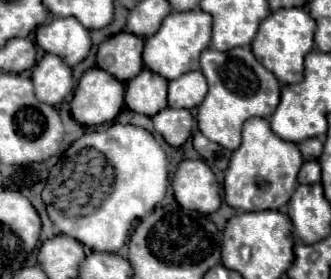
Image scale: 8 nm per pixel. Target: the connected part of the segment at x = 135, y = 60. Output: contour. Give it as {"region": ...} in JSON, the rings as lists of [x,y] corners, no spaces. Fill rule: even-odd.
{"region":[[[120,32],[98,46],[96,64],[118,80],[126,82],[132,76],[138,76],[144,66],[142,48],[144,40],[140,36],[132,36],[132,32]]]}

